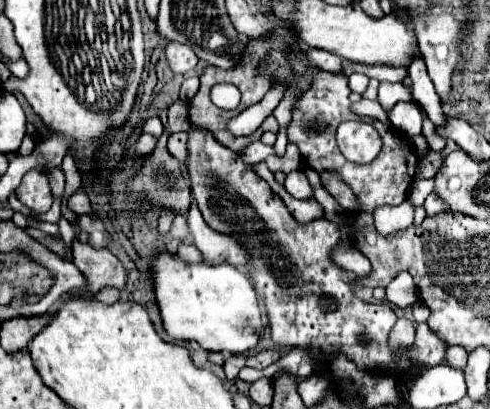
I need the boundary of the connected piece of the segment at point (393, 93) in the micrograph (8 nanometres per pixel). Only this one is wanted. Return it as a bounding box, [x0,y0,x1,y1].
[378,82,410,111]

